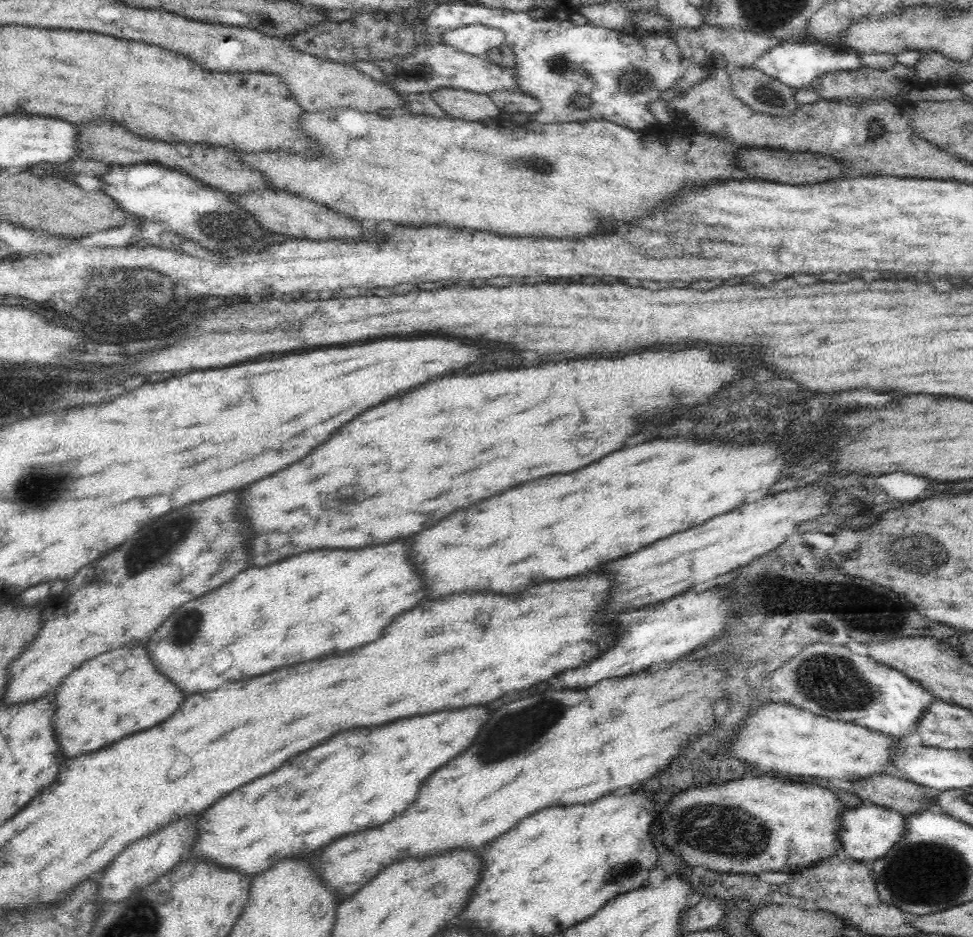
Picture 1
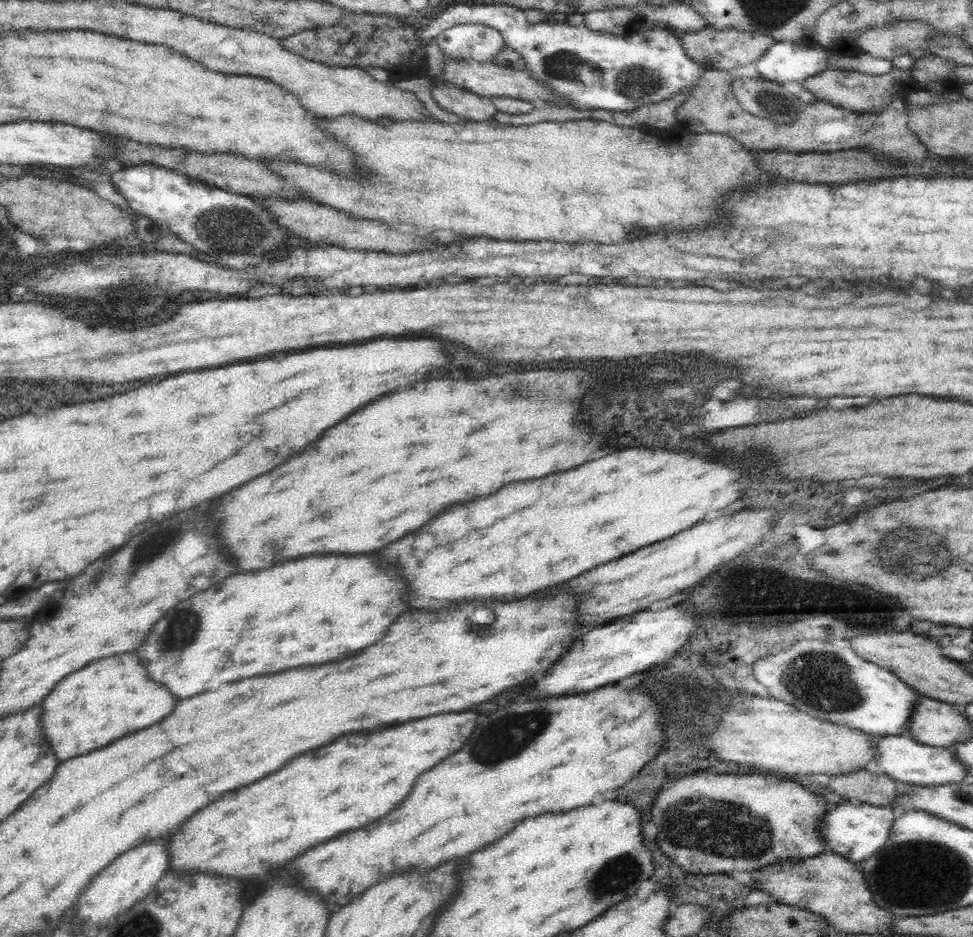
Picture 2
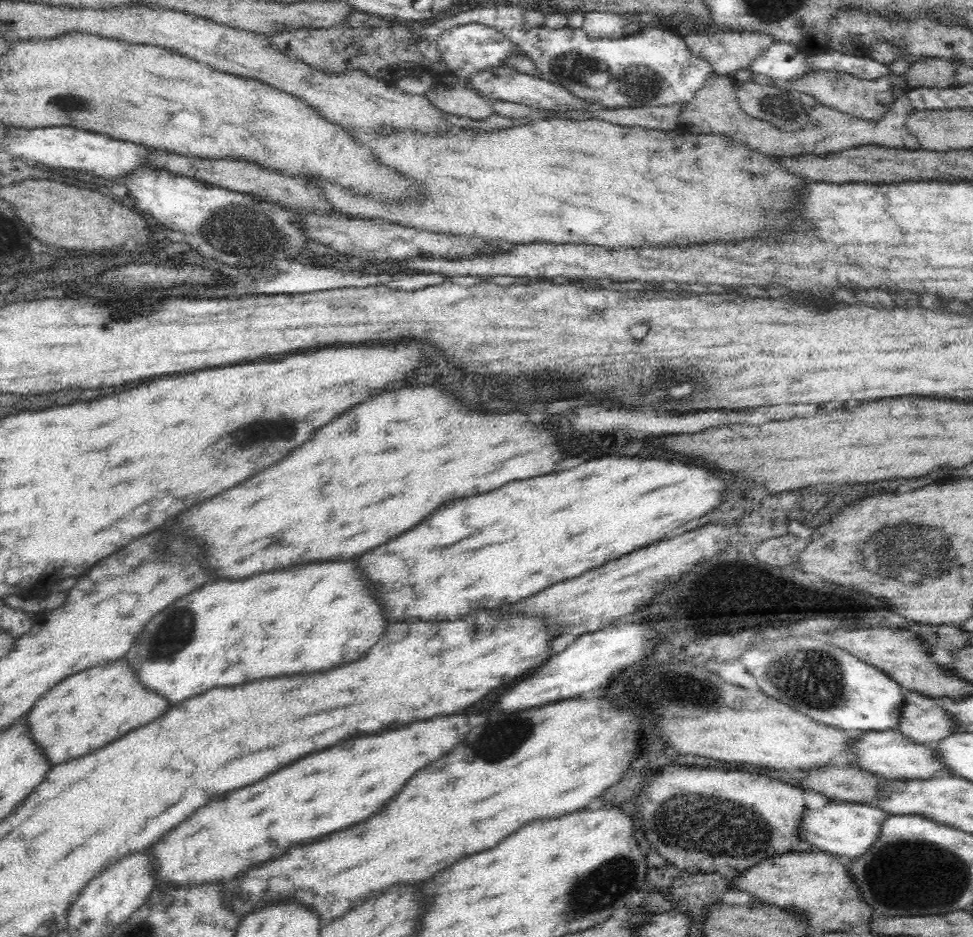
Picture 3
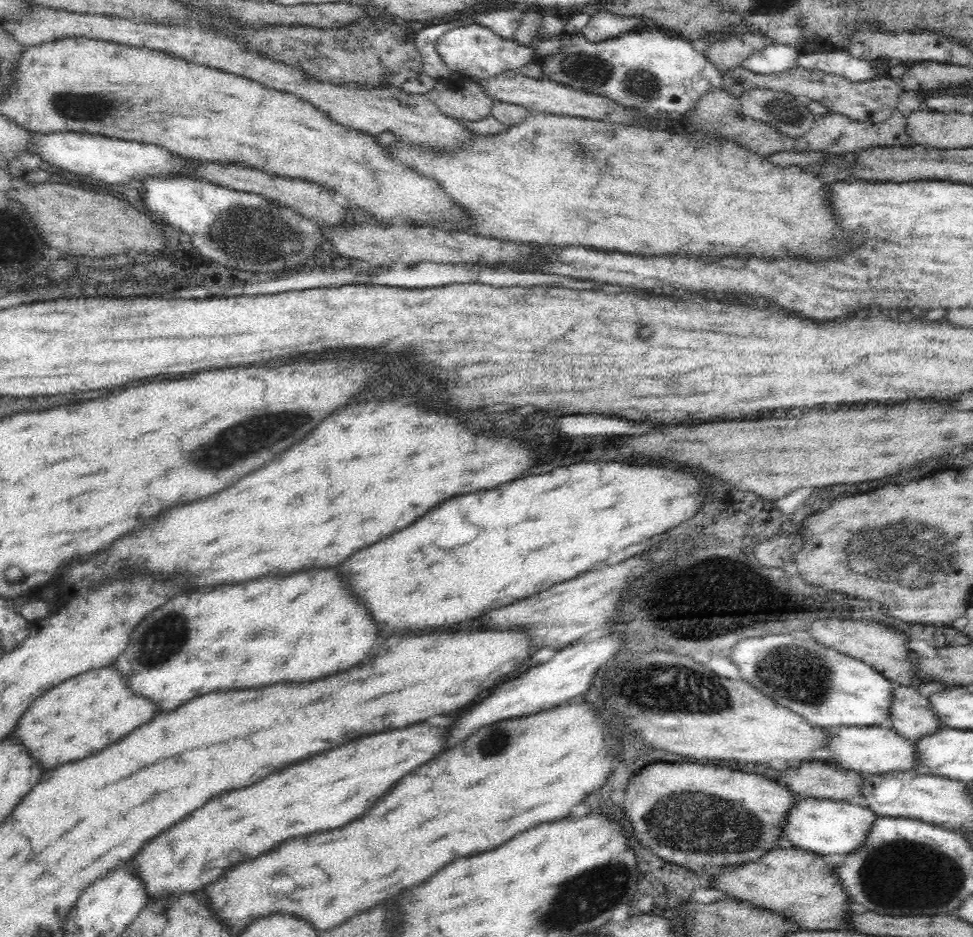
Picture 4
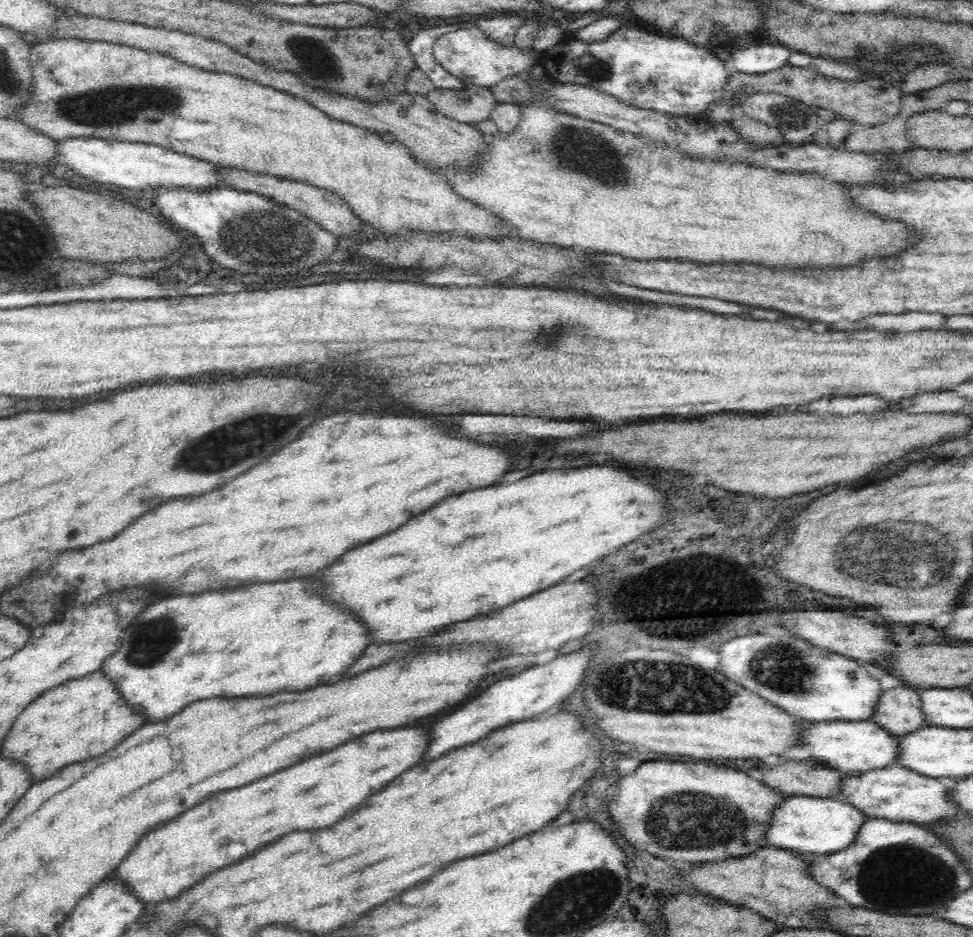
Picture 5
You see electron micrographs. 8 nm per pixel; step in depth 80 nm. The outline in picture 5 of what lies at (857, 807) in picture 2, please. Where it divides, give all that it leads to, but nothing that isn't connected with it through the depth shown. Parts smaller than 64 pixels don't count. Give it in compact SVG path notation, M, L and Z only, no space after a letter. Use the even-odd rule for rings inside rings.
M783 796L770 811L772 814L764 834L767 846L802 856L807 856L809 853L830 854L844 850L856 838L856 832L866 819L858 809L838 797Z

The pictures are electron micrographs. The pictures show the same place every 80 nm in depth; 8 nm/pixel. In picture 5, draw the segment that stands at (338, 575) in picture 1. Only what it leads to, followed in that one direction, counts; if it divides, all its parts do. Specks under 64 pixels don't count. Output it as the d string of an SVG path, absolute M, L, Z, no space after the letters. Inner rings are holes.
M288 580L288 582L274 582L274 584L254 584L254 586L242 586L236 588L232 592L208 592L208 594L200 594L200 596L178 596L178 598L168 598L162 602L152 604L150 608L142 610L138 614L138 618L134 618L132 626L126 628L120 640L120 646L110 657L104 658L100 671L106 675L106 679L110 683L114 683L117 687L120 697L132 705L138 711L142 710L142 714L148 718L148 722L156 722L156 720L166 720L174 714L178 714L184 706L198 702L198 700L208 700L208 698L244 698L244 696L270 696L276 692L298 692L298 690L310 690L314 686L326 684L328 680L332 680L334 676L338 676L342 670L346 670L356 658L358 654L362 656L362 648L366 648L370 644L368 632L360 626L360 622L356 622L358 618L354 618L344 606L332 604L328 600L320 598L320 582L312 582L312 580Z

